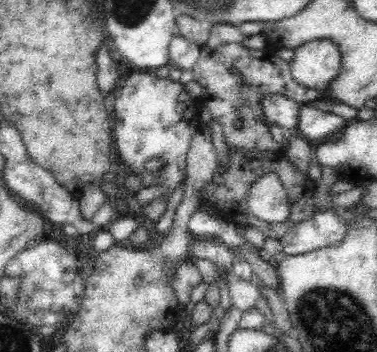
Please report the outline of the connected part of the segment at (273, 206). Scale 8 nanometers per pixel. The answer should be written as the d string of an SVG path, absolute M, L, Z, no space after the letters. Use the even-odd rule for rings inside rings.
M275 172L253 182L245 194L248 212L268 222L283 222L289 218L288 194Z

